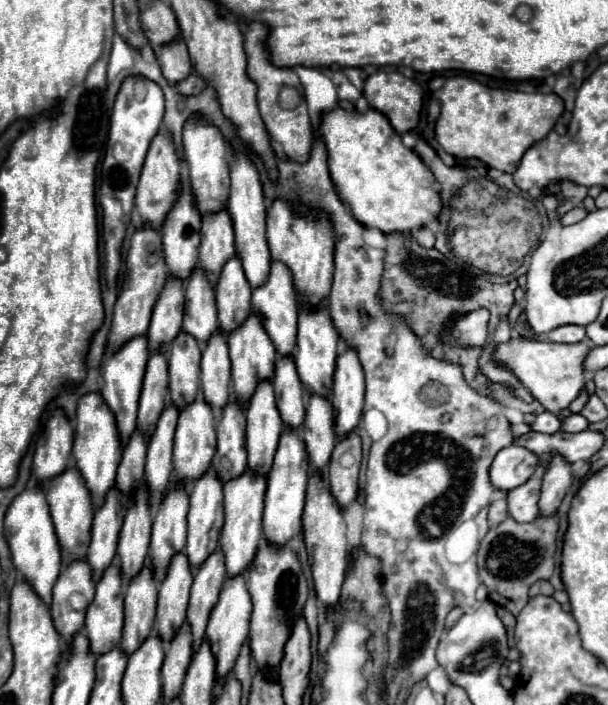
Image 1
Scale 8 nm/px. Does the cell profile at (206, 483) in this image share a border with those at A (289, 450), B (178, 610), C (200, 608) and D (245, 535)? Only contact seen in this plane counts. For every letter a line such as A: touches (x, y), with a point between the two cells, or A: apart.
A: apart
B: touches (189, 561)
C: touches (206, 557)
D: touches (224, 515)

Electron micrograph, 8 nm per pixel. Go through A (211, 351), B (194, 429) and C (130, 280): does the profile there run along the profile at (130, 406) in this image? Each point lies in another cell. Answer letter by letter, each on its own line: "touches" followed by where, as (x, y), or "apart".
A: apart
B: apart
C: touches (124, 343)

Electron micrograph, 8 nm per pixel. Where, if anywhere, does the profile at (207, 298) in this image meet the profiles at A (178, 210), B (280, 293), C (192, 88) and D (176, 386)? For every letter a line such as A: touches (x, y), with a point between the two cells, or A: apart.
A: touches (190, 274)
B: apart
C: apart
D: touches (192, 336)

